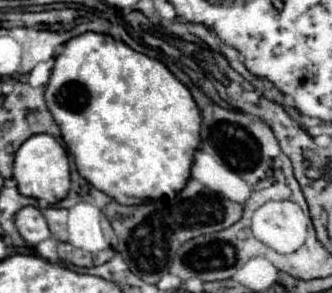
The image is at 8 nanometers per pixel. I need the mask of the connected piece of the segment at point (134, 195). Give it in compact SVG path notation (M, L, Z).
M82 33L78 37L72 37L64 45L62 53L56 57L56 63L54 63L50 81L46 85L46 95L44 97L46 97L46 105L48 105L50 113L54 115L56 125L62 131L62 139L66 143L66 149L74 157L78 173L88 183L92 183L96 189L100 189L102 193L110 195L112 199L116 199L122 205L134 205L134 203L142 203L146 199L160 199L160 197L174 199L186 187L186 183L190 179L190 165L192 165L192 159L194 159L194 151L200 145L200 111L198 111L190 91L160 61L130 49L126 43L116 41L110 35L104 35L104 33Z

